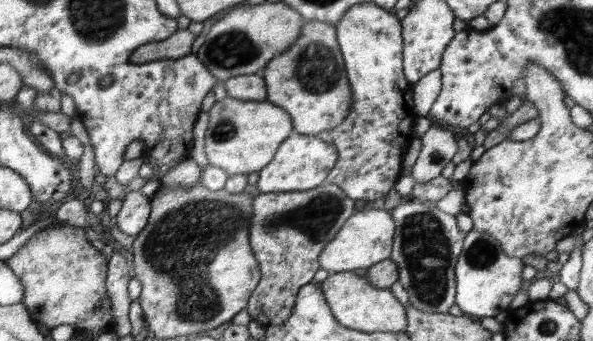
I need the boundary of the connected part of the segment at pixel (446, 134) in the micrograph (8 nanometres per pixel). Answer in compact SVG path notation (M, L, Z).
M431 125L423 136L420 136L420 155L412 175L418 183L428 183L442 174L442 170L458 151L456 135L436 125Z

